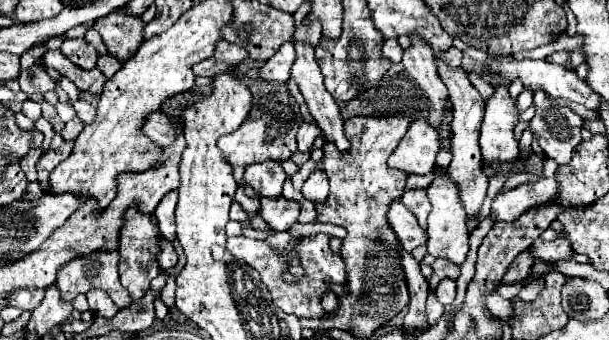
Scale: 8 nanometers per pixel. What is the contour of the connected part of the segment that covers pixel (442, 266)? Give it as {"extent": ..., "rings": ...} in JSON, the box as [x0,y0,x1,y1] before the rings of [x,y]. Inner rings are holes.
{"extent":[427,260,459,292],"rings":[[[435,260],[435,262],[433,262],[433,276],[427,280],[427,282],[429,282],[429,292],[433,292],[435,286],[439,284],[439,280],[445,278],[447,274],[457,280],[459,268],[453,268],[453,264],[449,264],[447,260]]]}

